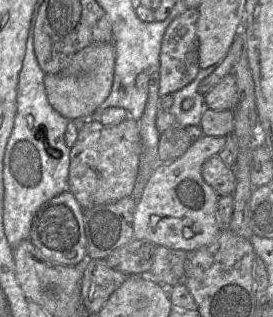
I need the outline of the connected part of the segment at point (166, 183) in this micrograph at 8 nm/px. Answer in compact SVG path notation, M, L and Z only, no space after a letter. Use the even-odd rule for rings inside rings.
M203 135L192 142L183 156L171 163L159 163L156 166L146 183L141 198L136 202L133 219L134 239L147 240L156 246L184 251L193 251L209 245L217 239L222 228L227 227L222 227L217 217L218 198L220 196L204 181L201 168L207 159L213 155L218 155L226 143L226 138Z

